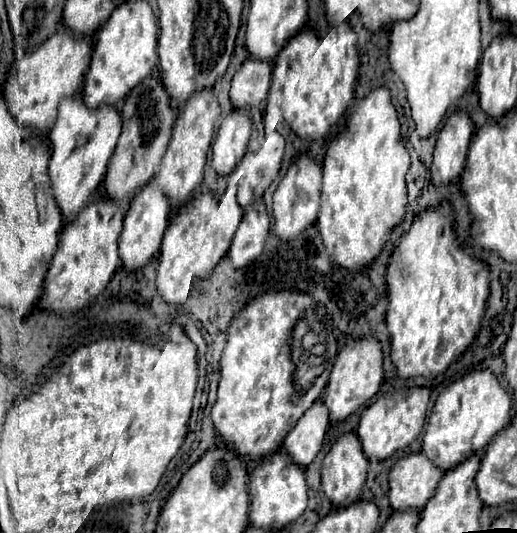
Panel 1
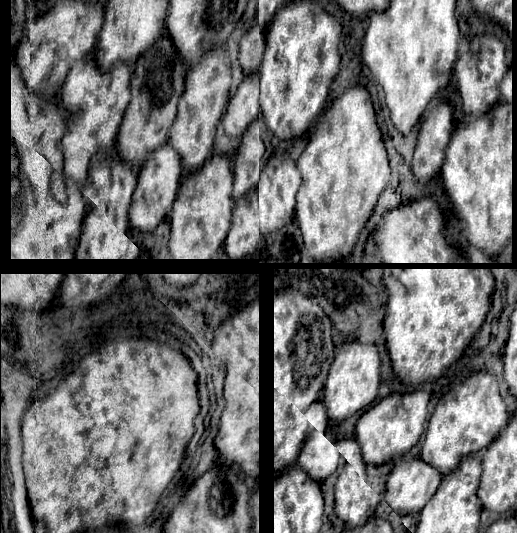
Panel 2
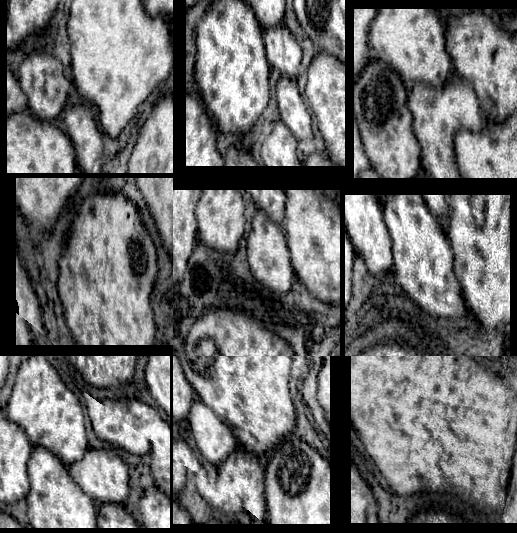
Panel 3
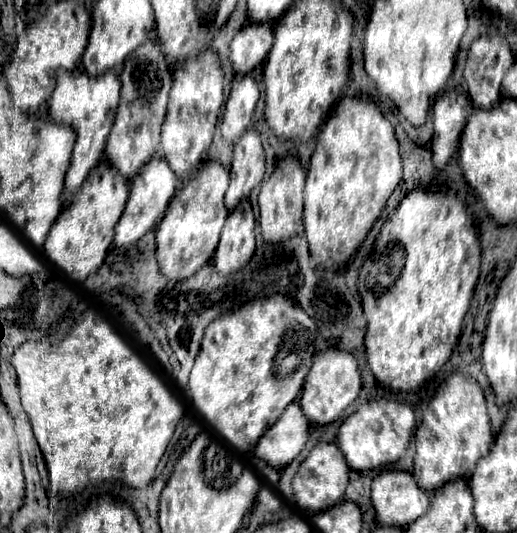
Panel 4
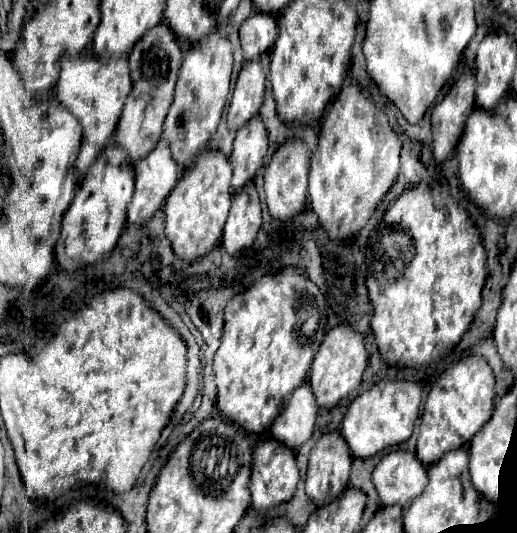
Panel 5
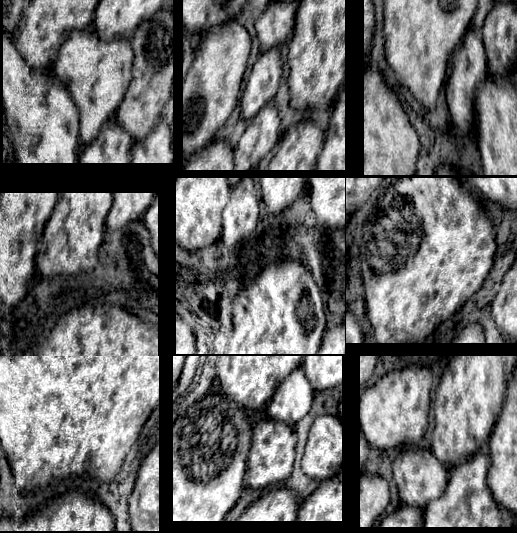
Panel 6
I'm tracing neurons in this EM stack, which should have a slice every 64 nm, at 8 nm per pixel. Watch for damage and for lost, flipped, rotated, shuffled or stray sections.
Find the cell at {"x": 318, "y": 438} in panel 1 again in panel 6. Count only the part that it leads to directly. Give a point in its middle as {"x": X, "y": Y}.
{"x": 293, "y": 398}

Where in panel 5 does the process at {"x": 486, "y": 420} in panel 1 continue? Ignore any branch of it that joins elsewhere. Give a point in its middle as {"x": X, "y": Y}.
{"x": 462, "y": 400}

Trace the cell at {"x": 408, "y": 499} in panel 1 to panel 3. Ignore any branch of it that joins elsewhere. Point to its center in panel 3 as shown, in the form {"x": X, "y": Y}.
{"x": 101, "y": 473}

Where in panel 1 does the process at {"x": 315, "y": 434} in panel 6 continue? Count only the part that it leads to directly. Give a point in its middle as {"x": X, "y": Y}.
{"x": 344, "y": 471}

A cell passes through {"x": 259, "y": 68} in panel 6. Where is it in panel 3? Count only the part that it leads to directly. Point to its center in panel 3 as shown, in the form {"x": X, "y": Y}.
{"x": 290, "y": 110}

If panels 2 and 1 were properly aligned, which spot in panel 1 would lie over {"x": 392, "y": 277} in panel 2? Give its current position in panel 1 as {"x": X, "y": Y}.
{"x": 393, "y": 268}

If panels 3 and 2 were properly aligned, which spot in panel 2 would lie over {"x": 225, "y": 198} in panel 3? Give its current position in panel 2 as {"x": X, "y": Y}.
{"x": 271, "y": 170}

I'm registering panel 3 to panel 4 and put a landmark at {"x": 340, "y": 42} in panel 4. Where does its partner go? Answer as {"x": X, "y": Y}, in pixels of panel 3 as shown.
{"x": 206, "y": 39}

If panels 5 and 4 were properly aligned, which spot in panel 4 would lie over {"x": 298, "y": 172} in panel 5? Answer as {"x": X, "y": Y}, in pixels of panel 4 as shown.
{"x": 293, "y": 185}

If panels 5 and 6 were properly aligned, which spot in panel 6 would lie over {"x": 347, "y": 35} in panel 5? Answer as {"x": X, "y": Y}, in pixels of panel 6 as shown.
{"x": 368, "y": 24}

